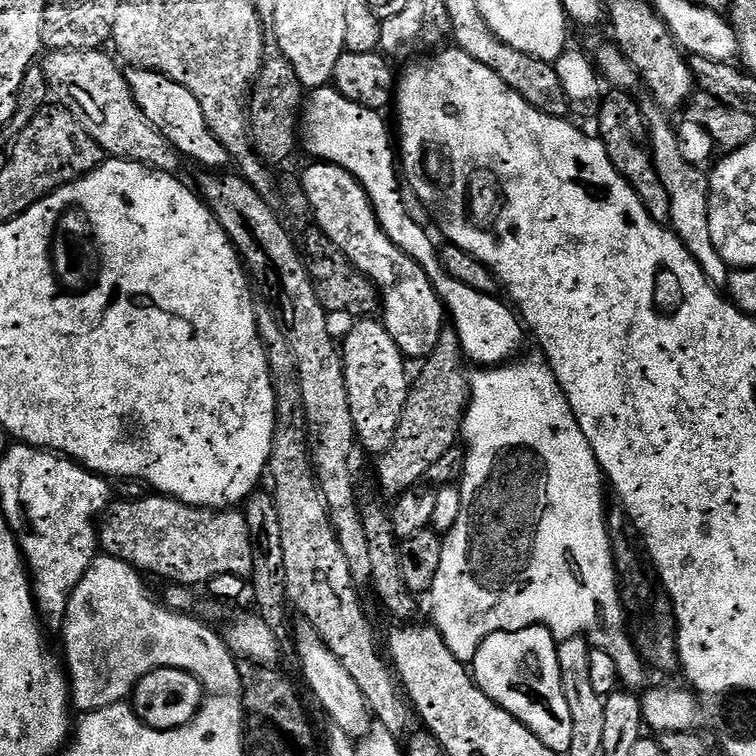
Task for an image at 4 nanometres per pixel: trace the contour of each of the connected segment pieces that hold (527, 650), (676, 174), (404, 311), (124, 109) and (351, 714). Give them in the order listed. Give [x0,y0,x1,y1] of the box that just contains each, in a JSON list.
[[470,626,570,754],[640,98,730,289],[302,162,446,358],[42,50,182,173],[295,626,372,740]]

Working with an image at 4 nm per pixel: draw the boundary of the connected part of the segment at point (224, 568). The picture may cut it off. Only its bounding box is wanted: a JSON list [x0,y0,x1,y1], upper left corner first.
[98,494,251,586]

